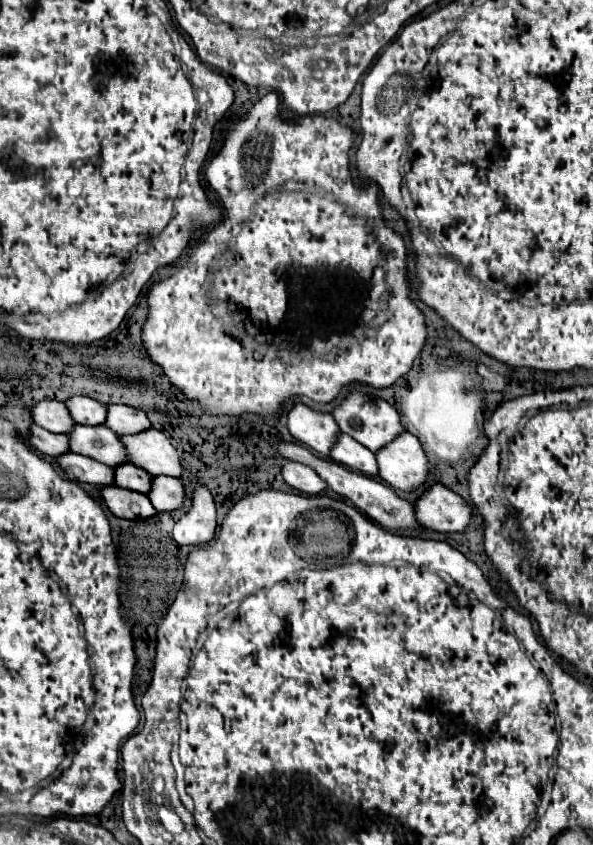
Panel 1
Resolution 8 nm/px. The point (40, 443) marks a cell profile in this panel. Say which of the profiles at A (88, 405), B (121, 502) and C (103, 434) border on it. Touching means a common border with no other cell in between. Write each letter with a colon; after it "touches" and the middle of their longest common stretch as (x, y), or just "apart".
A: apart
B: apart
C: touches (67, 442)

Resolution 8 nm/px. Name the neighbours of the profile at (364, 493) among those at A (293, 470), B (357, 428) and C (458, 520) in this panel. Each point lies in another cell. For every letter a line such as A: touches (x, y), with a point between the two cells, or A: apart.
A: touches (309, 467)
B: apart
C: touches (415, 517)

